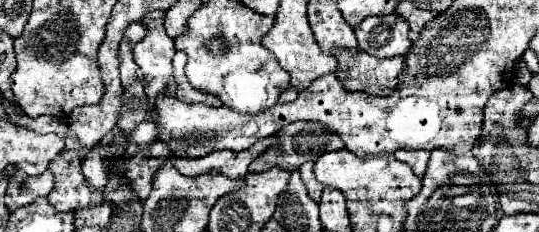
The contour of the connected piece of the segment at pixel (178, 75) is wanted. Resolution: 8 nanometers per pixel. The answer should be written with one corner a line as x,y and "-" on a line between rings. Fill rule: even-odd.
176,52
174,56
174,80
176,80
176,98
180,102
186,104
210,104
210,106
220,106
222,102
218,102
218,98
214,98
212,94
202,94
198,90
194,90
184,74
184,66
186,66
186,54
184,52

